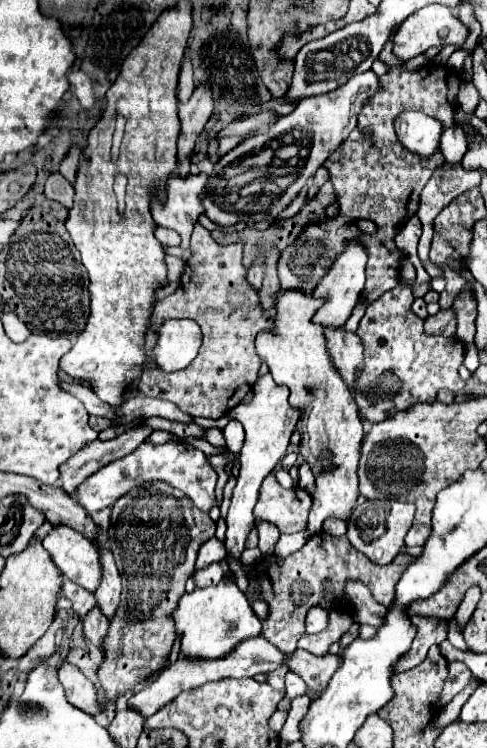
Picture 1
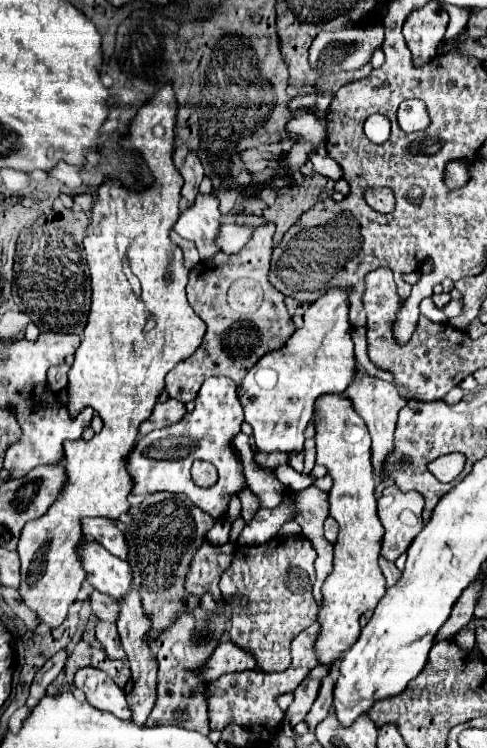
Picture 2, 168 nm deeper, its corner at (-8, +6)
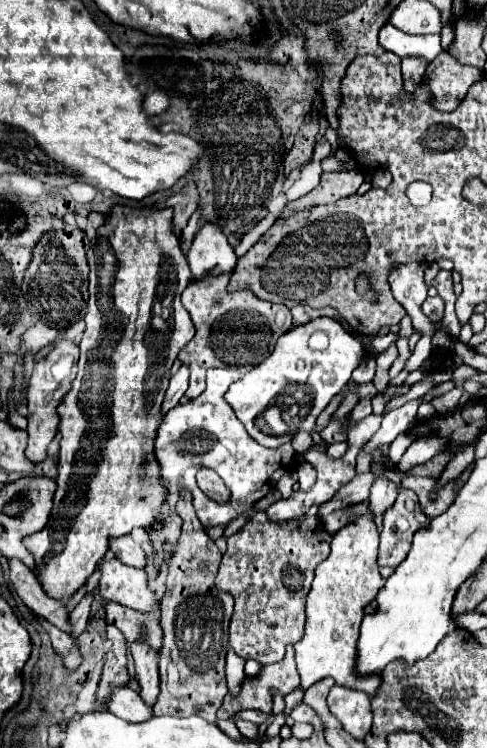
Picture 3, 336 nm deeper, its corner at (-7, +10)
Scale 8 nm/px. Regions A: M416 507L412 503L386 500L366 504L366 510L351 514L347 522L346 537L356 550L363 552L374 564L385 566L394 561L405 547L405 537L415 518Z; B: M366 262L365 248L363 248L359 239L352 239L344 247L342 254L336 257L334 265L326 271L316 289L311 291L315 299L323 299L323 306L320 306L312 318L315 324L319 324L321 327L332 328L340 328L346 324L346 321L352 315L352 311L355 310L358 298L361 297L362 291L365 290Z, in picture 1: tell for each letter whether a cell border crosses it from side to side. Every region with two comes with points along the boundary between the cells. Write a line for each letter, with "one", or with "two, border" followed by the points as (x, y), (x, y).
A: one
B: one

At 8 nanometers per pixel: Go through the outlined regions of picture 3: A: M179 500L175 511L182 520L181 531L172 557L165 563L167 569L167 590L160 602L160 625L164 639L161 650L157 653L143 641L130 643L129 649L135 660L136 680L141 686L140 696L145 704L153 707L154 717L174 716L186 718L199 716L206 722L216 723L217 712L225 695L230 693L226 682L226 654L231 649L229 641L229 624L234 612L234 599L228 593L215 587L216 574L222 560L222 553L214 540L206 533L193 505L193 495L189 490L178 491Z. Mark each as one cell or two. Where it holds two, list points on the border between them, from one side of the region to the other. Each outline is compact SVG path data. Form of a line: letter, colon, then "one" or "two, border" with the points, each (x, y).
A: two, border (158, 653), (159, 692), (152, 706)

